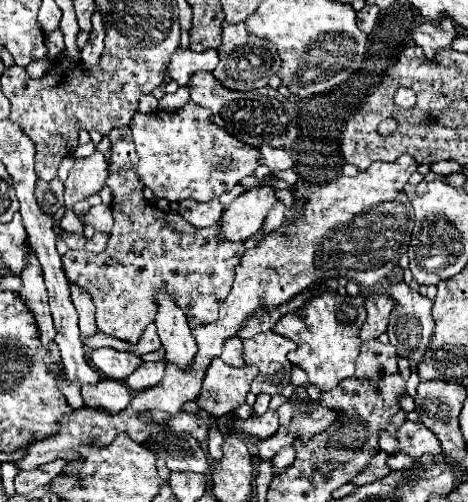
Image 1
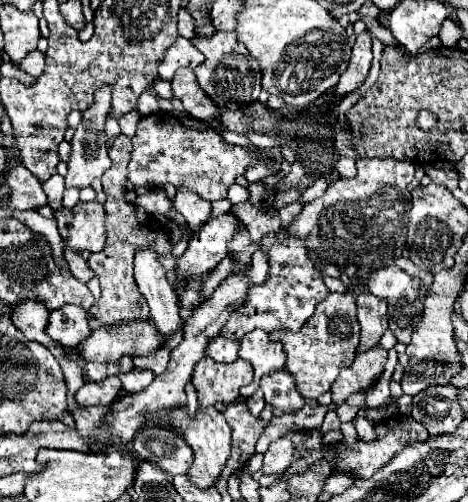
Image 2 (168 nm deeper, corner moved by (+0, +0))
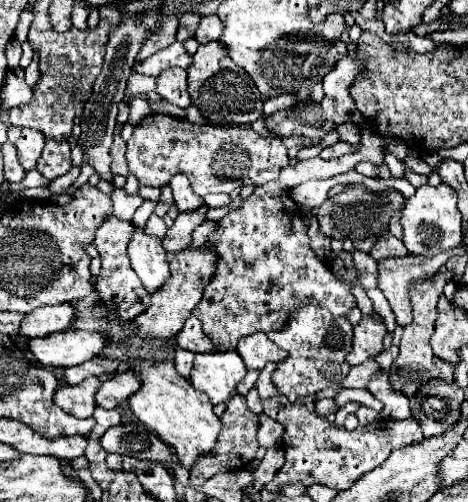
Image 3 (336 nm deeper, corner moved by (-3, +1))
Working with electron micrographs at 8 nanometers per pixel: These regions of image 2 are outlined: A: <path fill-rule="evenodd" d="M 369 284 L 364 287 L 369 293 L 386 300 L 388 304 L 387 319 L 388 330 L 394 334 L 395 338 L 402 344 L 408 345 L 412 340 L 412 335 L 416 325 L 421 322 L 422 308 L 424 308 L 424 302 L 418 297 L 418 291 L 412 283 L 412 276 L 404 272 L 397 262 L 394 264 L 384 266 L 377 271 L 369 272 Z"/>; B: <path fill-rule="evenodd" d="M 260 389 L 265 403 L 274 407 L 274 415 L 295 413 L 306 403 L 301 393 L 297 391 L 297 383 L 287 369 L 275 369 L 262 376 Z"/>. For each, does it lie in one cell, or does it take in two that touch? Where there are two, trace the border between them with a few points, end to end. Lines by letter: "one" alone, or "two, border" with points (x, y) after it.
A: one
B: one

